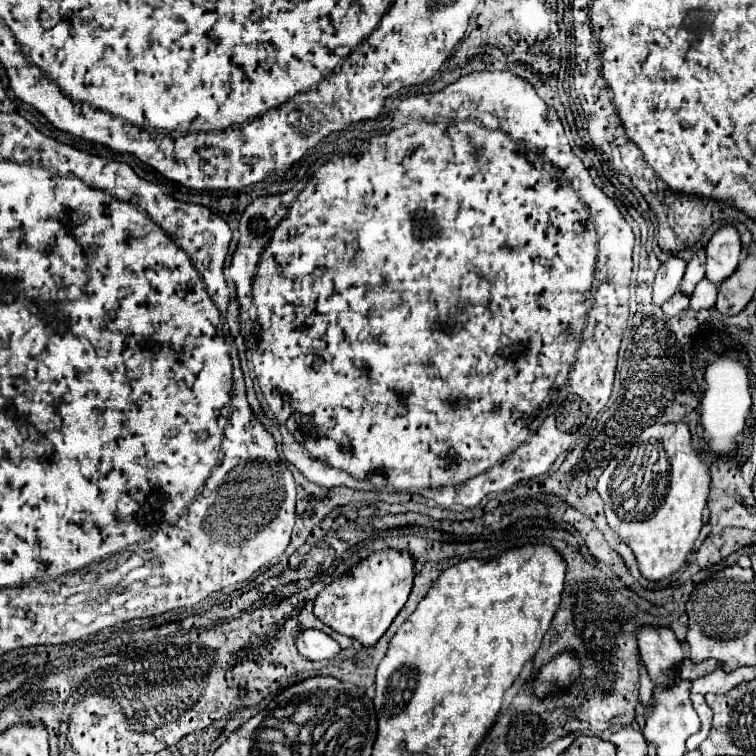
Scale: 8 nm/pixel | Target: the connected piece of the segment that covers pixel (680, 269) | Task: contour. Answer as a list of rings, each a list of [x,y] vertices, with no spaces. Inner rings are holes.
[[[671,257],[669,261],[665,261],[661,265],[661,269],[657,271],[657,277],[655,277],[655,289],[653,289],[653,303],[655,305],[663,305],[665,301],[671,299],[671,295],[677,291],[681,279],[683,279],[683,273],[685,273],[685,261],[677,259],[677,257]]]

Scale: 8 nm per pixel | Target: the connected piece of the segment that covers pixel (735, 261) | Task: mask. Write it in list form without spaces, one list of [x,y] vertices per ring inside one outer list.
[[[721,227],[705,247],[707,251],[707,273],[705,279],[713,281],[713,285],[721,285],[727,277],[731,277],[739,265],[741,257],[741,241],[735,227]]]

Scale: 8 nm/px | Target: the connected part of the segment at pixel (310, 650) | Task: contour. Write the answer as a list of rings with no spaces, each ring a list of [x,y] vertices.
[[[317,629],[301,631],[297,637],[297,649],[309,661],[331,661],[341,653],[339,643]]]

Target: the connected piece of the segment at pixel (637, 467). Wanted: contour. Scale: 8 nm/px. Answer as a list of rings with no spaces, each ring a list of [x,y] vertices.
[[[685,423],[647,427],[611,459],[599,477],[597,491],[605,503],[609,527],[631,547],[647,581],[663,581],[687,565],[687,557],[703,527],[709,469],[693,451],[691,433]]]

